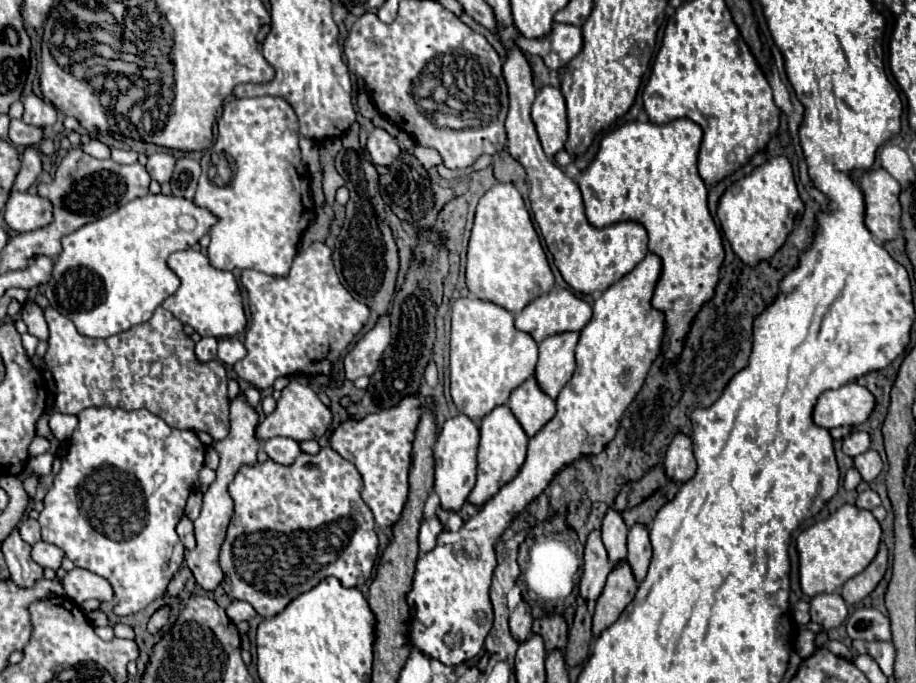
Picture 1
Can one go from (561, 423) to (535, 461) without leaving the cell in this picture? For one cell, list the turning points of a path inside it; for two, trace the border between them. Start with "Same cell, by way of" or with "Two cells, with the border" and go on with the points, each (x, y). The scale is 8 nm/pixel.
Same cell, by way of (542, 438)

